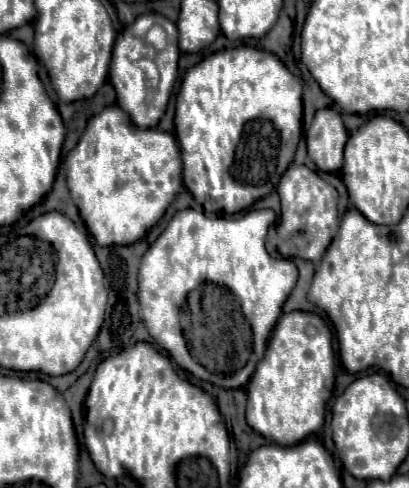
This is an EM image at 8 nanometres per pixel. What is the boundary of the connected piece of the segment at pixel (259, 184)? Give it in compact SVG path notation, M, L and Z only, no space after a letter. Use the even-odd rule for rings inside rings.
M246 45L208 55L186 71L176 95L174 123L186 189L206 213L238 213L254 201L270 195L284 169L288 169L294 159L300 135L303 135L302 114L302 83L276 55Z

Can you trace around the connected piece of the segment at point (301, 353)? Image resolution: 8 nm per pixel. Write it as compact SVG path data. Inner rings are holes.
M290 311L280 317L268 349L246 387L248 425L276 441L278 445L294 445L316 433L324 423L326 401L334 389L334 351L332 333L322 317L306 311ZM306 327L316 327L316 335L308 337Z

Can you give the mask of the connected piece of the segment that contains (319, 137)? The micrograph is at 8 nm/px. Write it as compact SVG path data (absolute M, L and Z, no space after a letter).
M320 109L306 131L306 145L310 159L320 171L336 173L342 167L342 153L348 133L340 115L334 109Z

